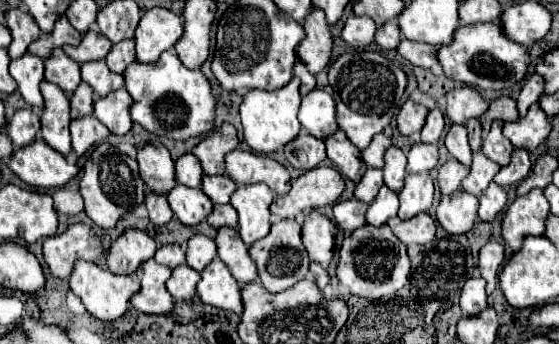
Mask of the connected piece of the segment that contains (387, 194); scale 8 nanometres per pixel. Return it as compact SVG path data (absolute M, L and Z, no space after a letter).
M381 186L375 202L367 210L367 222L371 226L383 226L383 224L387 224L389 218L397 216L397 208L399 208L397 194L393 190L389 190L387 186Z

